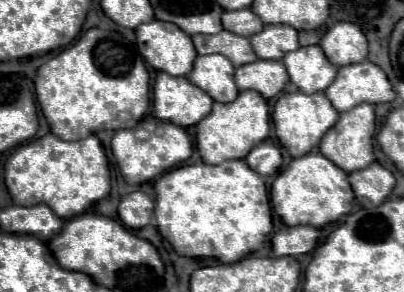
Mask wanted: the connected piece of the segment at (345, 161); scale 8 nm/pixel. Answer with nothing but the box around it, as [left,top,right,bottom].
[319,102,375,172]

